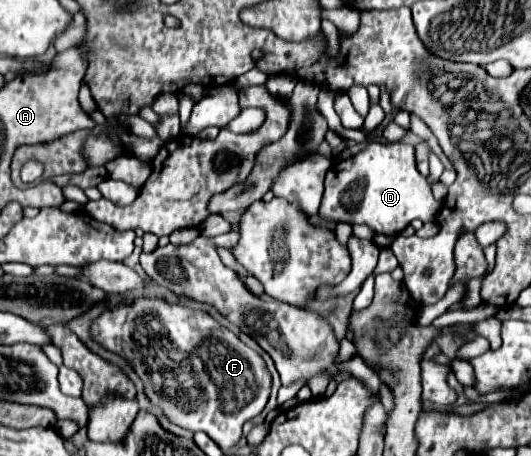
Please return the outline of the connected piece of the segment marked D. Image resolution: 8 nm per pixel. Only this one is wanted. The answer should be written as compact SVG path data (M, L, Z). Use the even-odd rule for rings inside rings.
M370 143L360 153L338 161L326 175L320 215L330 221L366 223L374 233L400 235L414 219L436 221L442 203L432 197L426 177L416 169L414 147L404 143Z

